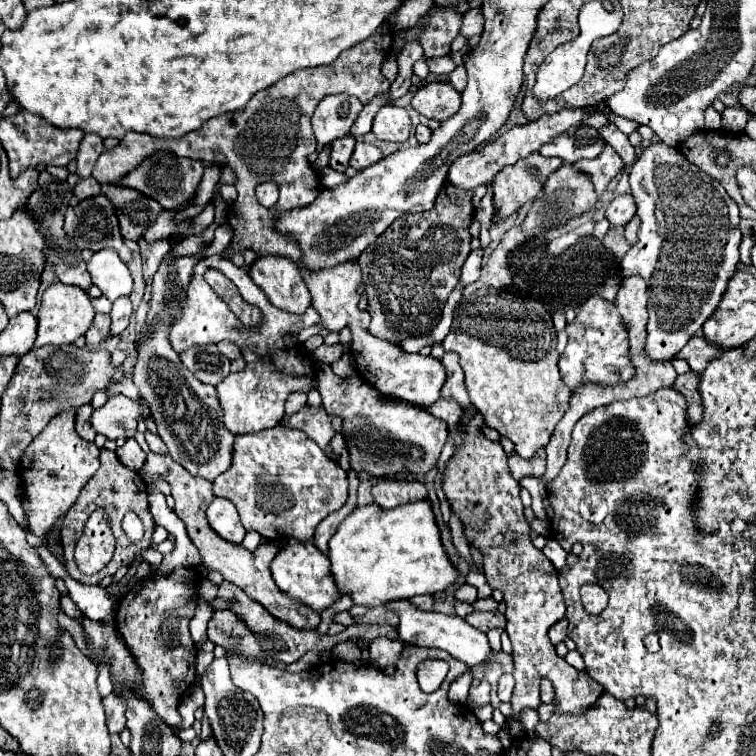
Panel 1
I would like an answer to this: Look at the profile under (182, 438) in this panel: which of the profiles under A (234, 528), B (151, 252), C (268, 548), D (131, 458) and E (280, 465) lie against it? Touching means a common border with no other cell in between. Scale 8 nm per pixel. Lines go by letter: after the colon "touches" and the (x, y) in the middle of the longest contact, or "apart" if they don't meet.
A: apart
B: touches (158, 266)
C: touches (187, 471)
D: apart
E: touches (231, 460)

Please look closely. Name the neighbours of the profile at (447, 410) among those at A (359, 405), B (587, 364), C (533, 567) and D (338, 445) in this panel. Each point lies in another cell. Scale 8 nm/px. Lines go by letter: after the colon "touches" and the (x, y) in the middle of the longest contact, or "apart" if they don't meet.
A: touches (439, 418)
B: apart
C: touches (455, 401)
D: apart

